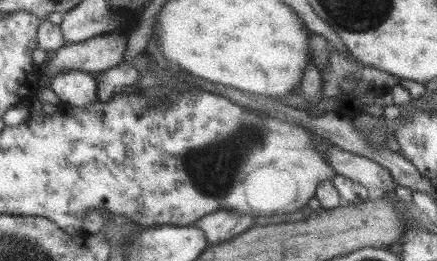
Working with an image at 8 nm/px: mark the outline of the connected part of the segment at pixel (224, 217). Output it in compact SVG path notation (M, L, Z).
M217 211L200 217L193 225L202 229L210 245L215 245L229 241L253 227L254 217L233 211Z

